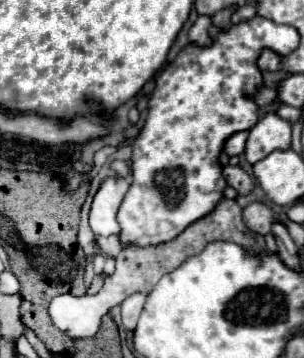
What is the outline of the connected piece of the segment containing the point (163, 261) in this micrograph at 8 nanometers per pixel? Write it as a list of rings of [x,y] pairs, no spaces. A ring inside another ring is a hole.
[[[223,198],[211,214],[207,214],[201,220],[197,220],[183,234],[179,234],[173,242],[165,242],[161,246],[147,246],[147,248],[123,248],[123,252],[117,256],[117,270],[115,270],[115,274],[107,276],[103,288],[97,294],[81,296],[81,298],[79,296],[71,296],[71,294],[63,294],[63,296],[57,296],[57,298],[51,300],[49,314],[51,314],[53,324],[59,330],[71,334],[77,340],[79,338],[91,338],[93,334],[97,334],[101,318],[113,306],[119,306],[125,298],[129,298],[135,292],[149,294],[153,290],[153,286],[165,274],[177,270],[187,258],[201,254],[205,250],[205,246],[211,244],[211,242],[217,242],[217,240],[219,242],[235,242],[235,244],[239,244],[241,248],[245,248],[251,254],[263,254],[259,244],[257,244],[257,240],[253,238],[253,234],[245,226],[241,212],[243,212],[243,208],[235,200]]]

